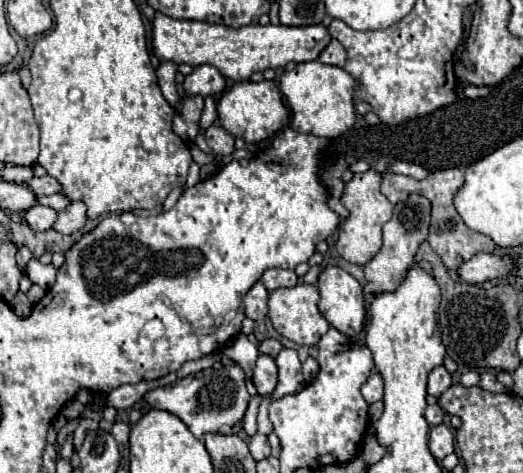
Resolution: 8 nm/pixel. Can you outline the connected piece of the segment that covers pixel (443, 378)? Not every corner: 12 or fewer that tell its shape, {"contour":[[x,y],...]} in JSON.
{"contour":[[443,365],[429,373],[427,393],[439,397],[451,387],[451,375]]}

